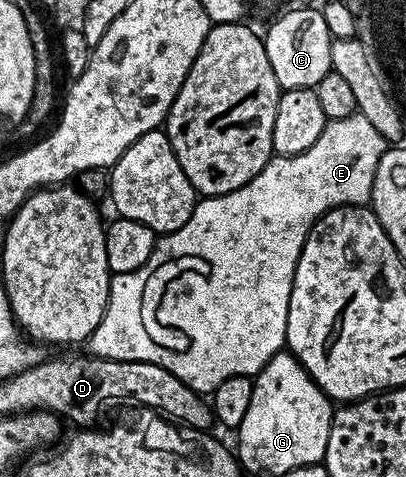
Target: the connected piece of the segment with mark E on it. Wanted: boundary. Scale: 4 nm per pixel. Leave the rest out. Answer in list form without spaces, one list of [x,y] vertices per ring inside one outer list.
[[[356,113],[349,117],[333,119],[325,125],[325,129],[321,129],[321,137],[317,137],[317,141],[313,141],[313,145],[309,145],[305,153],[275,155],[265,165],[265,169],[261,169],[261,173],[257,173],[253,181],[241,185],[241,189],[233,189],[233,193],[224,195],[200,198],[195,204],[189,221],[185,221],[181,229],[168,231],[156,238],[153,253],[149,261],[141,265],[141,269],[133,269],[133,273],[112,275],[111,300],[107,302],[101,325],[97,325],[97,329],[89,340],[90,354],[117,361],[149,361],[153,365],[161,365],[169,369],[173,377],[185,381],[189,389],[200,393],[214,393],[217,385],[221,385],[221,381],[229,381],[229,377],[255,376],[276,353],[284,350],[287,341],[287,318],[289,317],[289,297],[293,289],[293,277],[297,269],[297,261],[301,257],[301,249],[311,232],[311,226],[326,211],[332,211],[334,207],[370,204],[373,177],[377,173],[377,165],[388,146],[388,140],[383,139],[381,133],[377,133],[377,129],[373,129],[373,124],[364,115]]]

